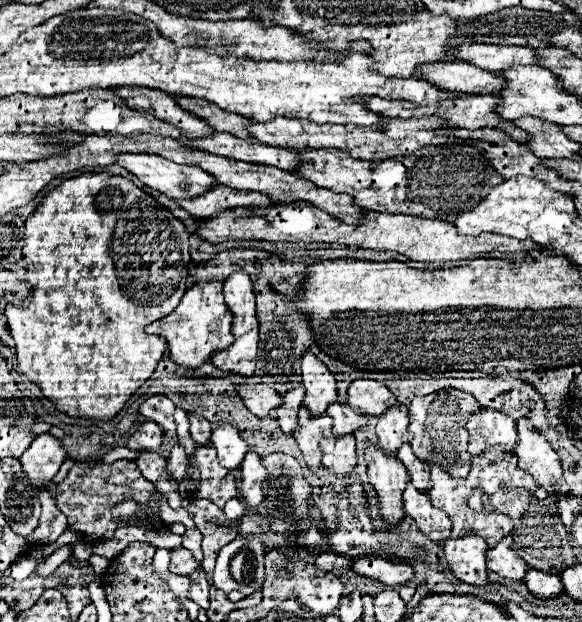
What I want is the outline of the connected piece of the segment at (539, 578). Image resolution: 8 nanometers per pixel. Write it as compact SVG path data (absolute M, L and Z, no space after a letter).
M530 570L528 572L526 586L528 586L528 592L534 594L536 598L540 598L540 600L558 598L564 592L562 580L558 576L544 574L544 572L538 572L538 570Z

